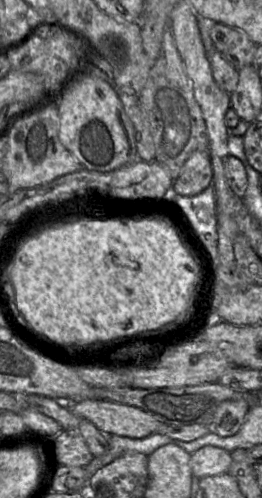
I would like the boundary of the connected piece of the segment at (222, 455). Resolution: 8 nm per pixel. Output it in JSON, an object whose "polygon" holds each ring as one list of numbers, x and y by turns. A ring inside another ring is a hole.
{"polygon":[[214,446,202,447,190,458,192,475,199,479,228,473,231,463,231,453]]}

